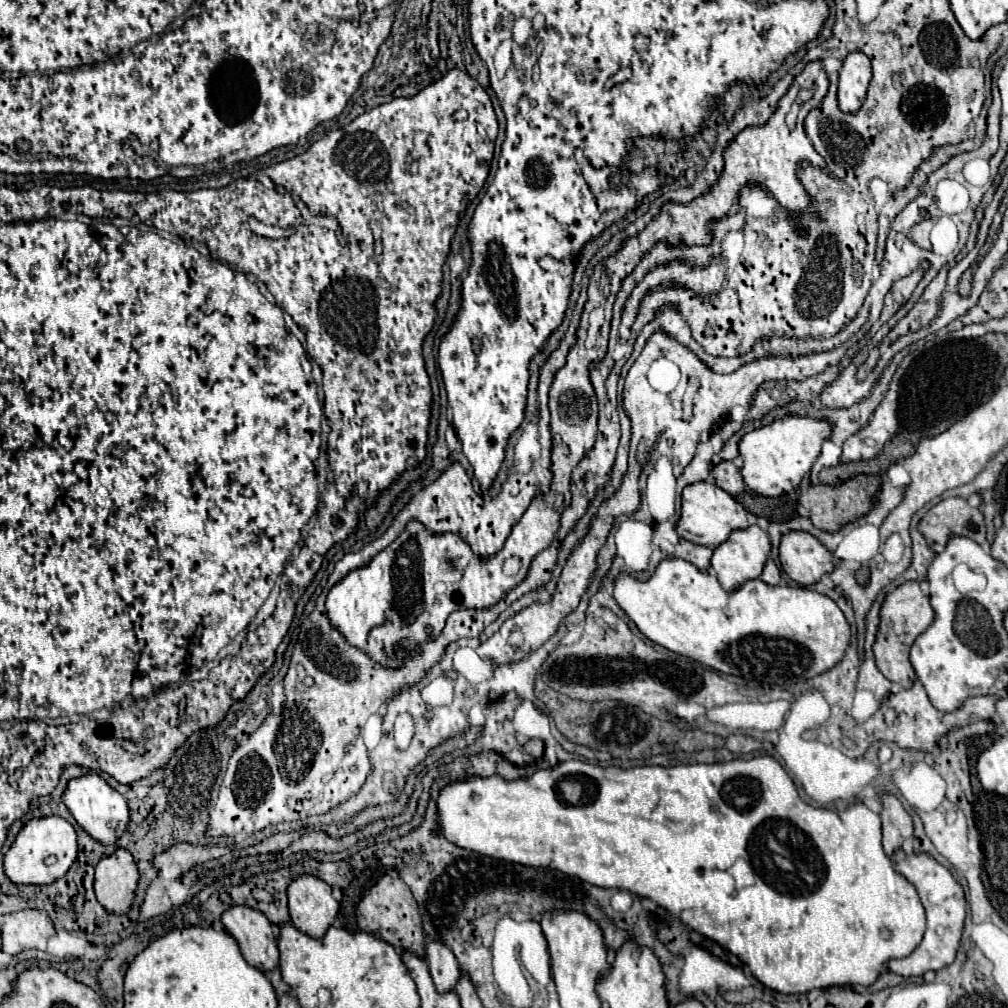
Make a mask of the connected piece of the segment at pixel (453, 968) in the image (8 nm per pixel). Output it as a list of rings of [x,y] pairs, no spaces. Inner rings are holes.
[[[426,937],[426,961],[430,967],[430,975],[436,983],[436,989],[440,993],[454,989],[458,977],[460,977],[460,967],[458,961],[452,953],[452,949],[438,941],[436,937]]]

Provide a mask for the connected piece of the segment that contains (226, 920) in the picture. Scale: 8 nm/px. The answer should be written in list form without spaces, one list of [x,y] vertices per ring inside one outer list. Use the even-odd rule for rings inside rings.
[[[232,905],[222,915],[222,925],[238,941],[244,959],[260,971],[272,971],[278,965],[278,945],[272,923],[258,909]]]

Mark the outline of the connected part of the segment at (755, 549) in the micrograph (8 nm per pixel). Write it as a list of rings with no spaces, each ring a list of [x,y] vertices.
[[[750,525],[746,529],[734,529],[734,533],[730,533],[730,537],[722,545],[714,547],[714,553],[712,553],[712,569],[714,569],[722,589],[734,591],[744,581],[760,577],[762,567],[770,555],[770,547],[772,545],[770,545],[768,533],[764,529],[760,529],[758,525]]]

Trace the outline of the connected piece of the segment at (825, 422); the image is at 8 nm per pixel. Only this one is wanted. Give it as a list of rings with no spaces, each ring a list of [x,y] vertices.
[[[784,415],[774,419],[770,425],[748,431],[740,443],[740,459],[744,467],[740,467],[744,483],[758,495],[778,497],[784,493],[792,493],[804,479],[804,475],[812,469],[822,443],[830,437],[834,423],[824,417],[800,417],[800,415]]]

